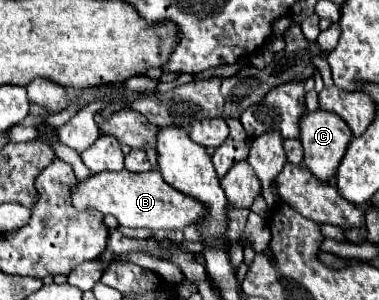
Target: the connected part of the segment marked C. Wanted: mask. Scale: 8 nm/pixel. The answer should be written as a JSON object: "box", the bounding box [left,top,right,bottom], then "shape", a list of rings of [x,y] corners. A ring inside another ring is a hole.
{"box":[299,110,353,180],"shape":[[[315,110],[303,114],[299,120],[299,140],[305,150],[305,166],[319,178],[331,180],[335,174],[335,166],[339,166],[339,158],[343,158],[343,150],[347,150],[347,142],[351,142],[353,134],[347,130],[347,124],[327,110]]]}

